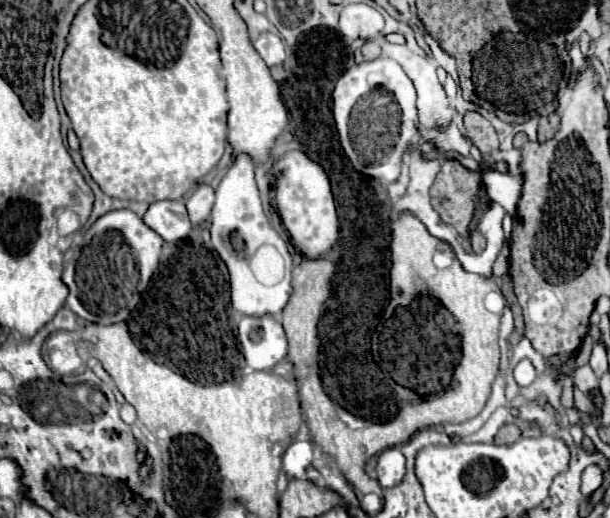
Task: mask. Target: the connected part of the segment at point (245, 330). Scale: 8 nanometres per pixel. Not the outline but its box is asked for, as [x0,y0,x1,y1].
[240,316,288,372]

